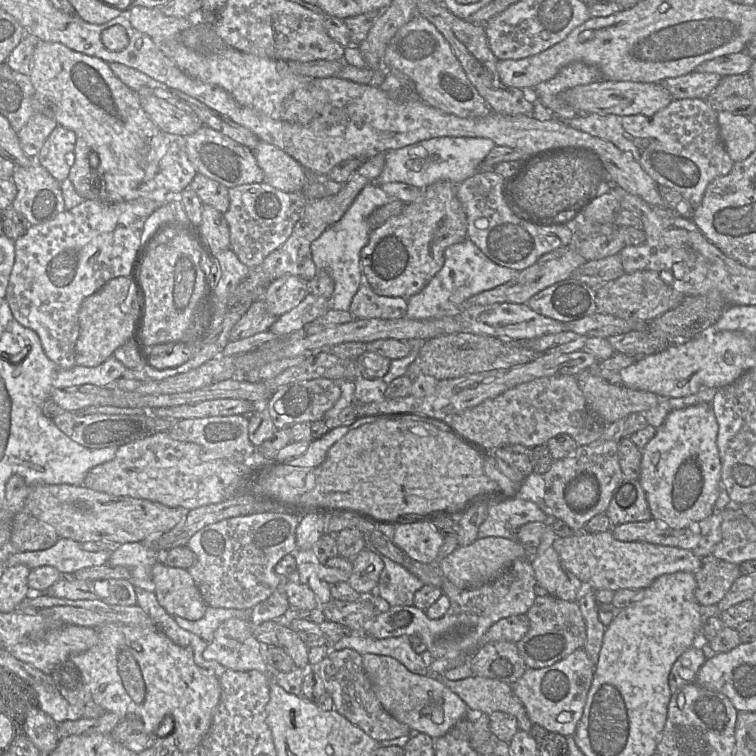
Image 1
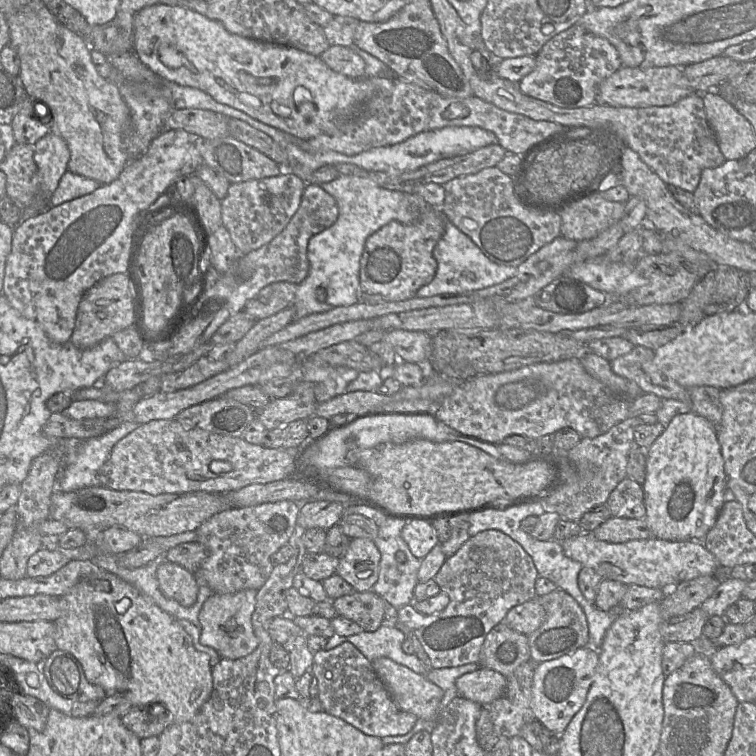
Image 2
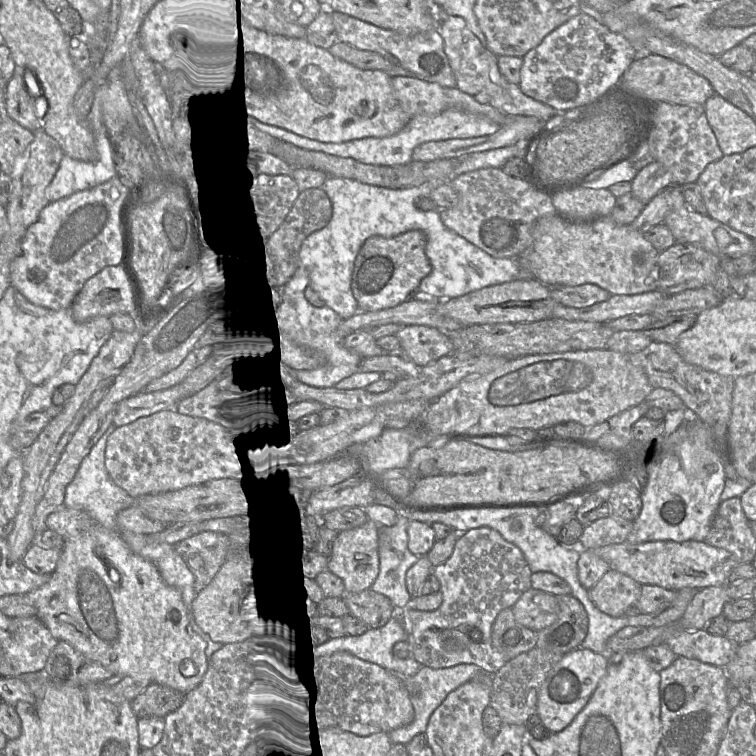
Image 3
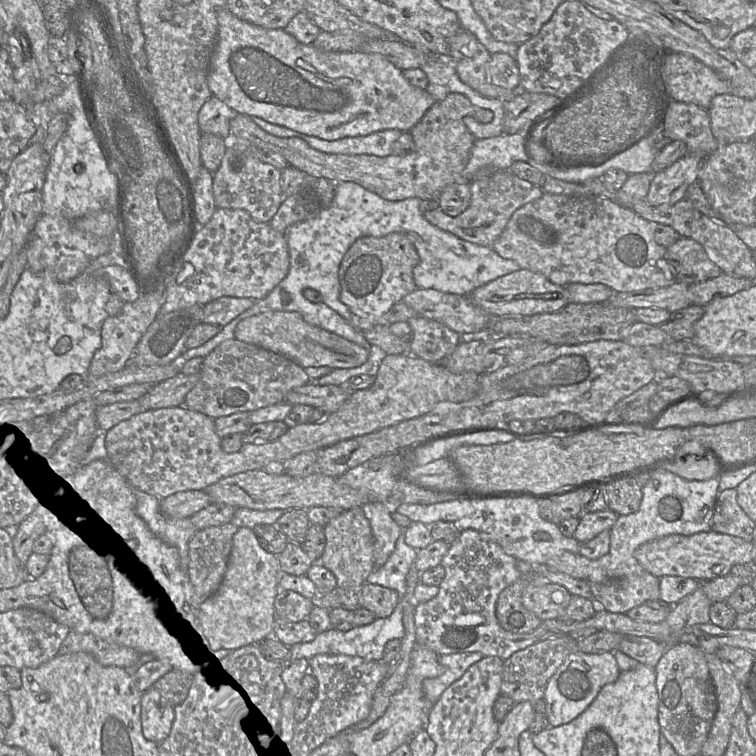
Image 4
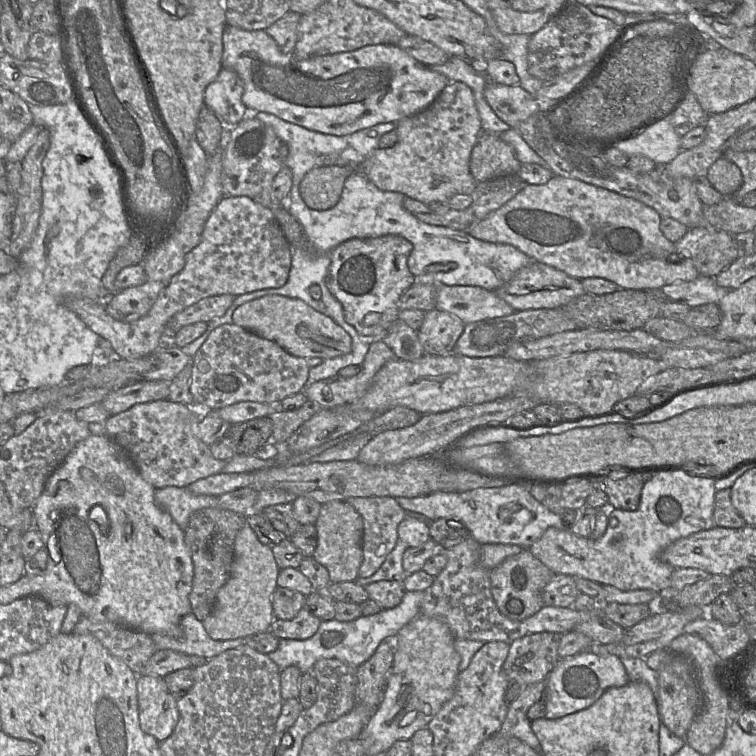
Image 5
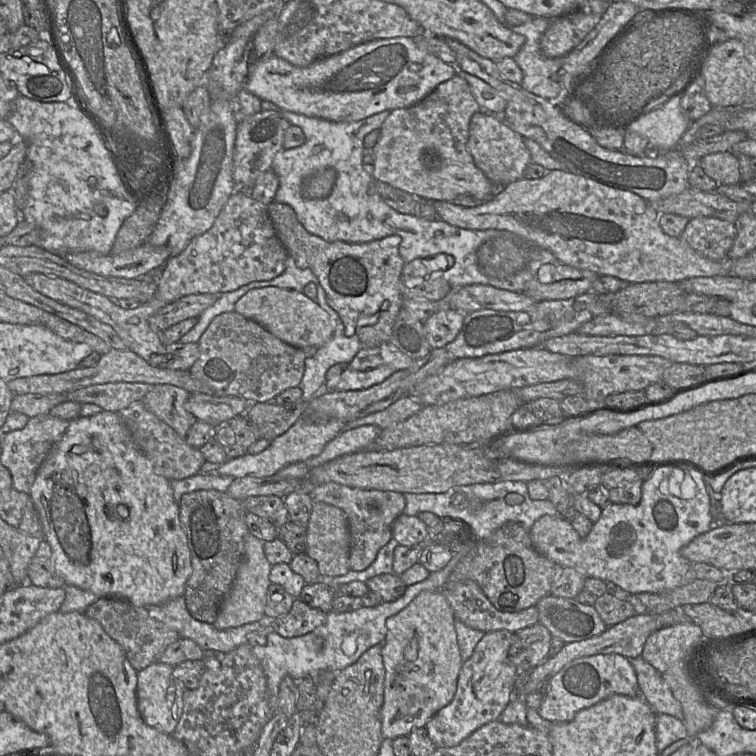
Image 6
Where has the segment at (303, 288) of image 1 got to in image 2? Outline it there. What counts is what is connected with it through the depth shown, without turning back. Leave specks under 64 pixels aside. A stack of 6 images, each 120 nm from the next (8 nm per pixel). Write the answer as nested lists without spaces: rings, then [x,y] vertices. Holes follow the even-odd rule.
[[[286,281],[269,284],[250,299],[242,311],[256,321],[270,317],[291,306],[296,290],[296,284]]]

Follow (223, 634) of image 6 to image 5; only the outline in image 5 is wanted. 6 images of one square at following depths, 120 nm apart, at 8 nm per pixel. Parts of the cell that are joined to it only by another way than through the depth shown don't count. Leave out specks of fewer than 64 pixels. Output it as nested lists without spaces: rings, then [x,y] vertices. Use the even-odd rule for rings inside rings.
[[[191,612],[180,620],[182,637],[155,633],[151,637],[157,650],[172,649],[188,656],[200,656],[207,660],[220,653],[244,644],[244,638],[233,640],[213,640],[204,625]]]

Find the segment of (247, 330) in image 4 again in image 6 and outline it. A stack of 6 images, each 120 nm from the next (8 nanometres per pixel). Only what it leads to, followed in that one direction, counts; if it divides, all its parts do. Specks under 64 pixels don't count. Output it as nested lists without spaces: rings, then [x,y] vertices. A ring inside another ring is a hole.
[[[275,286],[251,289],[236,302],[235,311],[246,318],[258,322],[285,343],[301,349],[309,346],[319,348],[331,340],[334,335],[335,327],[328,313],[305,294],[292,289]]]

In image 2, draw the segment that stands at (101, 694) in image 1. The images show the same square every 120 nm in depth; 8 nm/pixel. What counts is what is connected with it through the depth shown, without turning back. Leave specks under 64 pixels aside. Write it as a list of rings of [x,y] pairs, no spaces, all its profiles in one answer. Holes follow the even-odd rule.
[[[117,576],[116,579],[110,581],[110,590],[108,592],[98,589],[91,582],[80,582],[67,594],[61,597],[68,603],[68,608],[64,615],[54,621],[57,648],[75,656],[81,663],[87,680],[90,683],[101,686],[106,696],[121,694],[132,704],[132,706],[138,707],[150,707],[152,704],[162,704],[166,710],[171,711],[174,715],[174,723],[190,721],[198,713],[202,705],[209,699],[213,690],[212,667],[209,662],[210,656],[208,653],[199,651],[195,648],[191,636],[181,626],[178,619],[162,610],[134,586]]]

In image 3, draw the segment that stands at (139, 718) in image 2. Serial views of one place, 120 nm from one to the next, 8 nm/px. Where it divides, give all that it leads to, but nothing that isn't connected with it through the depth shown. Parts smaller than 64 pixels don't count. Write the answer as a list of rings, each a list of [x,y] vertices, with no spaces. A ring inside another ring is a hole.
[[[151,683],[138,695],[131,706],[139,718],[163,717],[176,711],[184,701],[184,694],[172,688]]]

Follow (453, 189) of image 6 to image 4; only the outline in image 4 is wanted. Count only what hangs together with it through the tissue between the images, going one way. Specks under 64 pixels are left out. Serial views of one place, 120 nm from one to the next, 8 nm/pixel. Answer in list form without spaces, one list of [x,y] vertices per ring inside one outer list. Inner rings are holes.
[[[450,93],[445,99],[435,102],[423,118],[410,129],[409,133],[414,142],[413,150],[406,154],[393,153],[385,157],[321,152],[313,149],[301,138],[274,136],[263,130],[245,114],[238,114],[231,119],[229,132],[230,142],[248,143],[252,148],[268,149],[279,153],[290,166],[304,171],[309,178],[326,178],[334,182],[356,182],[392,201],[419,198],[424,202],[437,202],[438,196],[445,188],[461,181],[463,169],[476,140],[464,124],[465,116],[488,123],[493,119],[493,112],[473,106],[463,94]]]

